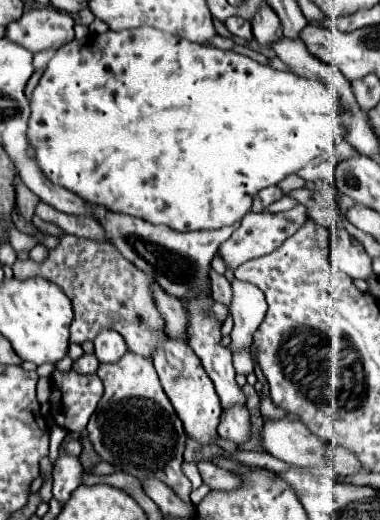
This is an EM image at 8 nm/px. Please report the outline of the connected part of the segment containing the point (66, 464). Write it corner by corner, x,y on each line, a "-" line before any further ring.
59,451
53,467
53,497
65,503
71,497
71,491
75,491
83,483
83,473
85,471
79,457

